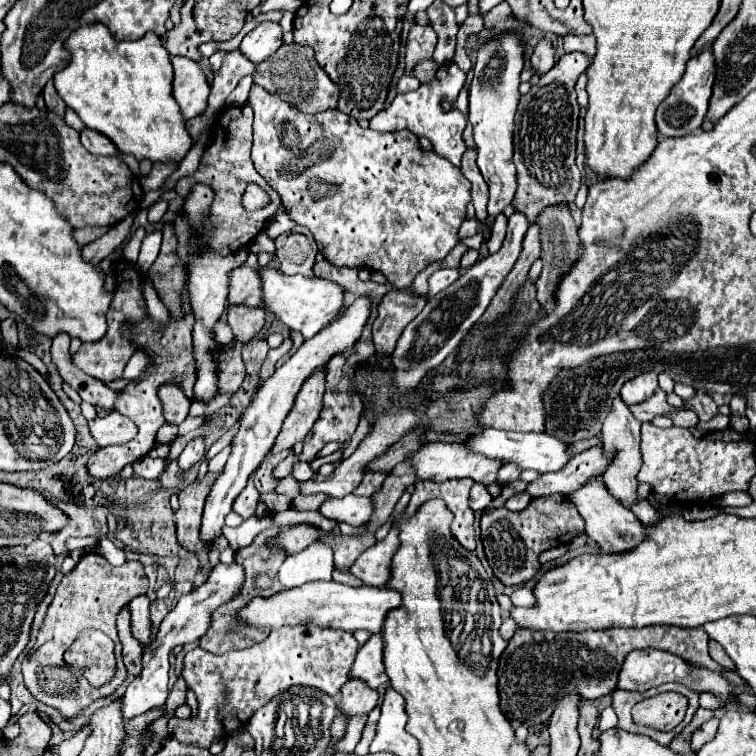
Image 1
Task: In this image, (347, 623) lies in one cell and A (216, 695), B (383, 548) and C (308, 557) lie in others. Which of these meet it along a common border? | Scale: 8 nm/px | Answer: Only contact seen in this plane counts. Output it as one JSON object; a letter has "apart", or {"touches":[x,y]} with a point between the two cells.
{"A":{"touches":[314,624]},"B":{"touches":[374,586]},"C":{"touches":[309,583]}}

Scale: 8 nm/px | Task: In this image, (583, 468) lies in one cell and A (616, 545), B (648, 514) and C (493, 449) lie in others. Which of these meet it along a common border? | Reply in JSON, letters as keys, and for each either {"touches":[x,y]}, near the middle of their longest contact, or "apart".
{"A":{"touches":[585,484]},"B":"apart","C":{"touches":[558,469]}}

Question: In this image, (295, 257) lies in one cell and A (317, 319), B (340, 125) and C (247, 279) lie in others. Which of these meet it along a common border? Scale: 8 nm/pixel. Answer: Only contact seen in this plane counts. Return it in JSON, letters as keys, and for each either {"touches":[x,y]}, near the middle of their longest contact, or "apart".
{"A":{"touches":[295,274]},"B":{"touches":[311,233]},"C":"apart"}

